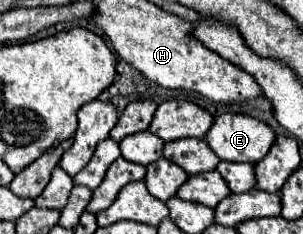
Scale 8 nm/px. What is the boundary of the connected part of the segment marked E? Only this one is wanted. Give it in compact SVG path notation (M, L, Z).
M221 114L215 118L205 142L221 160L257 164L273 144L273 130L247 114Z

